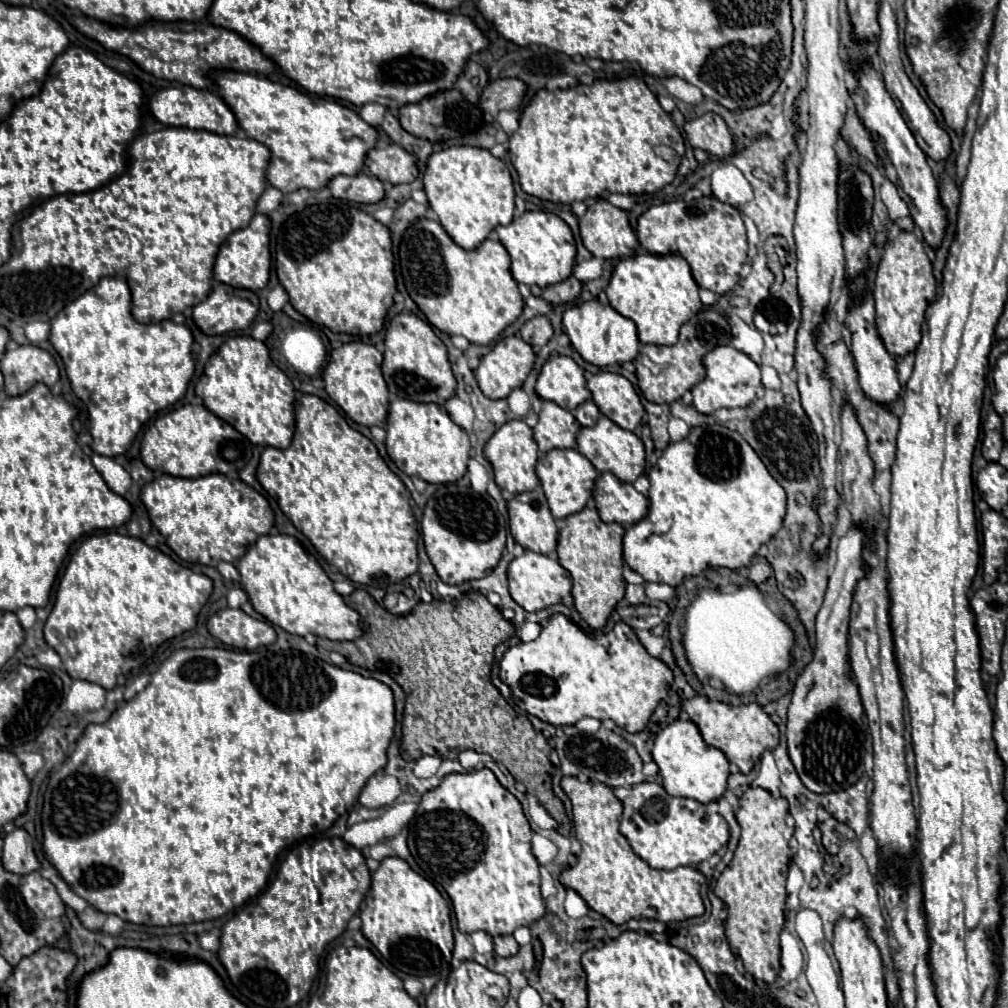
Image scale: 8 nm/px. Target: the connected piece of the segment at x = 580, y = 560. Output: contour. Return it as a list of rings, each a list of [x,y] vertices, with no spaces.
[[[584,507],[580,513],[566,517],[558,533],[558,563],[572,573],[574,605],[592,629],[602,629],[606,625],[626,591],[626,581],[622,577],[622,537],[624,527],[618,523],[604,523],[596,507]]]

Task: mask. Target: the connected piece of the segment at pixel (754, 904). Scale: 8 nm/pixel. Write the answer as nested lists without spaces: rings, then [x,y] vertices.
[[[750,787],[740,797],[740,809],[736,813],[736,821],[742,827],[740,843],[734,853],[732,863],[720,875],[716,883],[716,895],[728,907],[728,919],[724,921],[726,937],[732,947],[736,947],[746,973],[754,979],[772,983],[780,973],[780,931],[784,927],[784,907],[786,907],[786,877],[788,877],[788,863],[790,863],[790,839],[794,829],[786,825],[788,815],[788,801],[784,797],[772,797],[770,791],[760,787]]]

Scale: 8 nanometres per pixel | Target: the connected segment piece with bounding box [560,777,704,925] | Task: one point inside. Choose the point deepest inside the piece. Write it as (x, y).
(609, 876)

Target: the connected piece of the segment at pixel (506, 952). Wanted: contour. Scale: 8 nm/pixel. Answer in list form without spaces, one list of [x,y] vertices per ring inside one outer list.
[[[502,935],[502,937],[494,937],[494,951],[500,955],[500,957],[510,957],[510,955],[516,955],[518,953],[518,943],[512,935]]]

